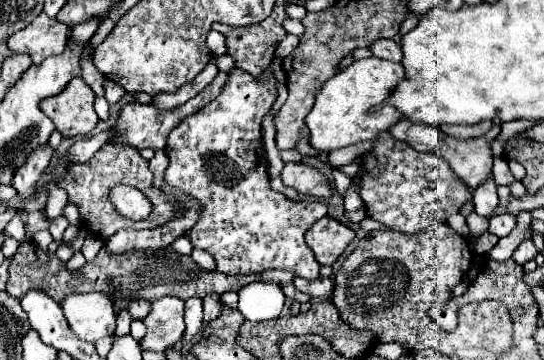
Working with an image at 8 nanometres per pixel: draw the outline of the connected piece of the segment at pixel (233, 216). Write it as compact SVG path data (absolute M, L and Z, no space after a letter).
M233 69L223 91L209 105L187 117L179 127L175 127L175 131L171 131L165 147L165 153L169 157L167 183L173 189L189 191L203 205L199 223L185 237L191 239L195 247L205 249L215 257L217 271L227 275L249 275L267 269L285 269L313 281L319 277L319 263L305 243L305 233L313 223L327 215L327 209L319 201L289 201L285 195L269 187L261 119L273 107L275 99L277 89L273 85L271 69L263 73L263 81L255 81L243 69Z

